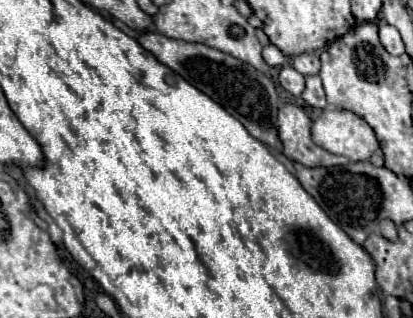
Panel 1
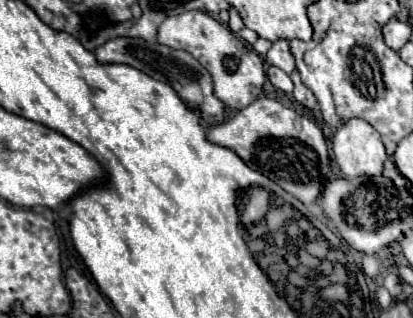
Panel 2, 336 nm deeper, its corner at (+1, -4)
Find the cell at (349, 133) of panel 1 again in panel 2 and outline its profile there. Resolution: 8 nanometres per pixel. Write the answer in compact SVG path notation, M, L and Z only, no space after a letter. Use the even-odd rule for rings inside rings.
M364 119L344 123L332 141L334 157L346 179L360 175L380 175L388 159L380 133Z

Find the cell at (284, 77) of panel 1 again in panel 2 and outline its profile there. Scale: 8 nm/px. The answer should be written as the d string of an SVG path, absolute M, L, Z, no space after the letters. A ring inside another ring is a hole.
M268 67L268 79L270 79L270 83L274 85L274 87L278 87L278 89L282 89L284 93L292 93L292 79L282 71L282 69L278 69L278 67Z

